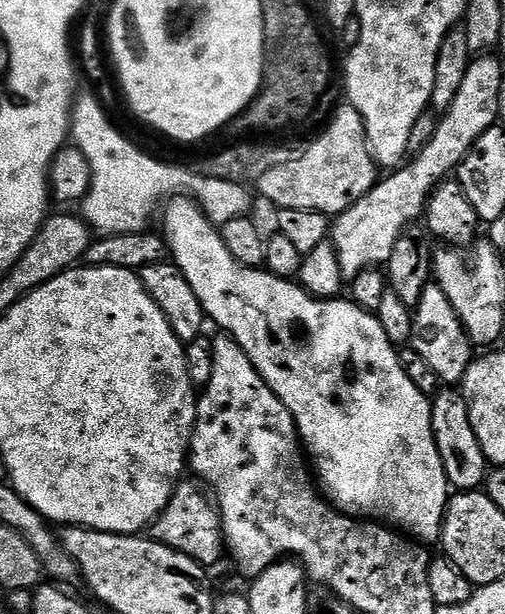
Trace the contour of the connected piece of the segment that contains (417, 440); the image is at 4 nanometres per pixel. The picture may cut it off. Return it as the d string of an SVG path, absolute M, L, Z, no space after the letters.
M174 197L168 200L164 204L160 219L162 227L160 230L163 232L168 254L171 256L172 262L176 263L178 269L183 273L183 277L187 277L187 285L191 285L191 289L195 289L195 297L199 297L206 316L212 322L214 319L221 326L220 330L230 339L235 340L243 349L243 353L253 362L257 372L264 377L267 386L275 392L279 401L283 401L283 405L291 413L297 426L300 442L311 460L316 482L323 488L328 502L338 511L362 521L380 521L385 525L396 525L406 536L412 537L418 544L436 544L441 538L441 525L445 522L445 508L449 505L451 488L433 436L433 426L431 425L433 404L430 396L423 394L415 385L415 381L411 381L411 377L407 377L405 364L401 361L398 348L391 341L387 341L387 333L383 333L383 325L379 325L376 314L364 311L362 307L345 297L316 299L301 286L300 282L281 279L267 269L244 267L242 263L235 261L235 257L231 257L231 249L227 249L227 245L223 245L220 230L206 217L192 198Z

